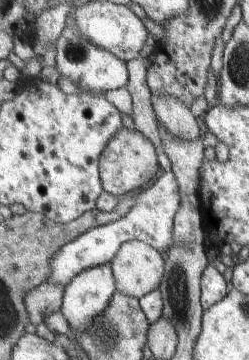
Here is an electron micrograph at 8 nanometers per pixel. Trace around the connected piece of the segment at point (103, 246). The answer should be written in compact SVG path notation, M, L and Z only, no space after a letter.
M173 171L164 172L151 187L143 191L136 199L136 205L130 209L130 213L122 219L106 226L101 226L78 239L64 244L50 261L50 277L47 280L51 285L68 286L82 271L90 267L98 267L112 263L124 243L141 240L151 245L160 252L169 252L174 245L174 229L176 213L182 207L182 195L179 189L178 179Z

